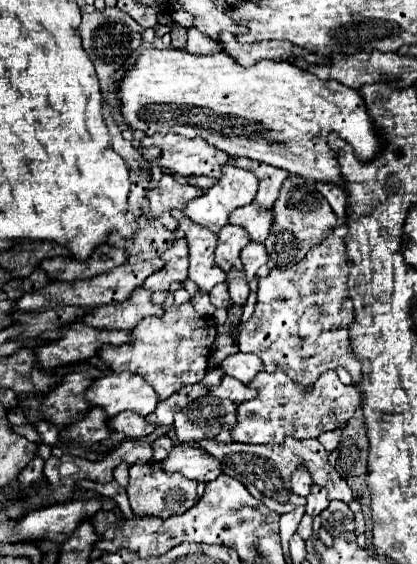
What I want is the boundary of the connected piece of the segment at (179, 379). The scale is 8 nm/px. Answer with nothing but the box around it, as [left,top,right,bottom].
[96,302,214,400]

